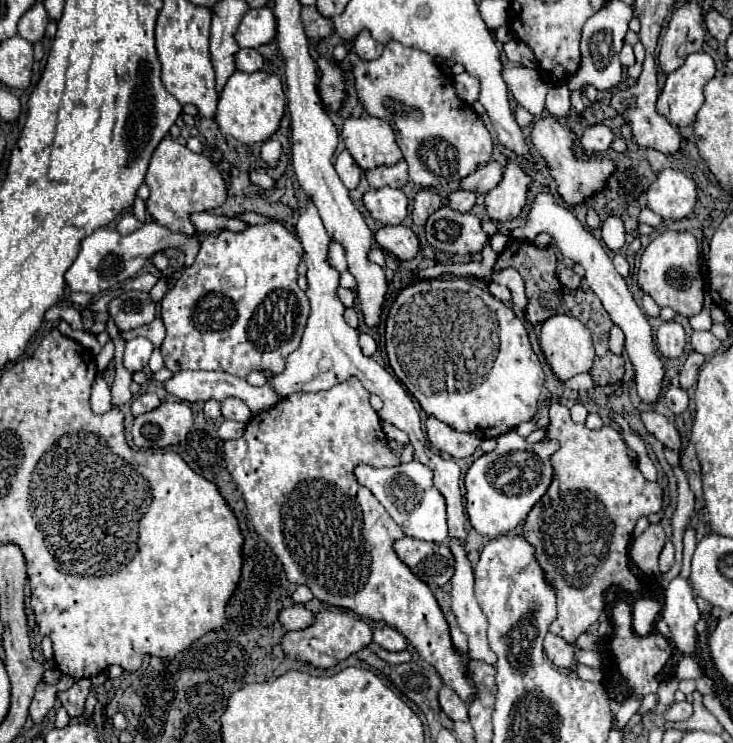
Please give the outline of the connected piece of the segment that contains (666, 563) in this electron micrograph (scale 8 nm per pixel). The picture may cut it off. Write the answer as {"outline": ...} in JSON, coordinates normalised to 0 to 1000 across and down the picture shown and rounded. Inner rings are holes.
{"outline":[[[911,727],[903,746],[900,746],[900,770],[911,770],[920,762],[920,735]]]}

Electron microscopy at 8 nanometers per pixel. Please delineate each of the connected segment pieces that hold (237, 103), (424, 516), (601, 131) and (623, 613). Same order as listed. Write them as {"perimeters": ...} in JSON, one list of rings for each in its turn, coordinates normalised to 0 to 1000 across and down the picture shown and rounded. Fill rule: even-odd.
{"perimeters":[[[[360,94],[344,100],[319,97],[300,127],[292,162],[303,180],[319,183],[333,194],[349,194],[349,191],[363,191],[371,180],[382,175],[387,145],[390,145],[390,127],[385,108],[377,100]]],[[[562,619],[538,630],[508,630],[499,624],[488,624],[483,630],[483,641],[516,670],[516,676],[527,684],[527,689],[551,713],[554,721],[581,729],[606,729],[611,724],[608,673],[592,654],[587,630],[581,630],[576,622]]],[[[821,164],[799,172],[797,180],[794,180],[794,186],[791,186],[794,199],[799,202],[799,207],[813,207],[813,205],[821,207],[821,205],[827,205],[832,199],[835,188],[838,188],[835,172],[827,170],[827,167],[821,167]]],[[[843,810],[835,821],[835,837],[838,837],[838,856],[835,856],[835,878],[840,883],[840,894],[849,904],[849,910],[857,915],[857,921],[862,923],[862,929],[872,938],[883,934],[892,934],[899,923],[899,915],[895,914],[898,904],[903,902],[903,896],[909,894],[909,888],[914,886],[914,864],[900,856],[898,851],[889,851],[884,856],[870,856],[862,848],[862,818],[857,816],[857,810]]]]}

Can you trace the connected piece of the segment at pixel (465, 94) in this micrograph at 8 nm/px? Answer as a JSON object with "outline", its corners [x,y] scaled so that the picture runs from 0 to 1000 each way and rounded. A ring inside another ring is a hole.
{"outline":[[[630,97],[630,100],[619,102],[619,121],[622,121],[625,132],[630,132],[638,140],[644,140],[652,132],[655,113],[652,113],[652,108],[647,102],[641,102],[638,97]]]}

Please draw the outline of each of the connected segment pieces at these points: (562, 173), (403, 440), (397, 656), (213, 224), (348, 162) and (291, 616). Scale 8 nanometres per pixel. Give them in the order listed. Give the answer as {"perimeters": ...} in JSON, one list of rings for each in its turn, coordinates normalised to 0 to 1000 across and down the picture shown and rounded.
{"perimeters":[[[[756,156],[731,162],[731,167],[726,167],[726,178],[723,178],[723,188],[726,188],[729,199],[734,202],[734,207],[742,213],[745,226],[761,250],[764,266],[778,277],[802,275],[805,266],[810,264],[810,258],[819,258],[821,253],[827,253],[827,242],[832,240],[832,231],[838,231],[838,215],[832,215],[829,210],[805,210],[805,213],[786,210],[786,205],[783,205],[786,186],[789,186],[789,180],[780,172],[775,172],[772,167],[761,164],[761,159],[756,159]]],[[[521,565],[521,579],[524,579],[524,584],[527,584],[529,592],[540,592],[540,595],[546,595],[546,598],[557,598],[557,587],[554,587],[548,579],[538,576],[535,571],[527,571],[524,565]]],[[[518,875],[516,878],[518,886],[524,886],[527,891],[532,894],[551,894],[551,891],[559,891],[562,888],[562,880],[557,875],[548,875],[548,878],[529,878],[529,875]]],[[[286,285],[265,288],[259,296],[265,299],[267,312],[278,312],[278,315],[281,315],[281,312],[292,312],[292,310],[306,310],[306,307],[308,307],[308,310],[319,310],[319,312],[336,307],[336,301],[327,299],[327,296],[322,296],[322,293],[292,291],[292,288],[286,288]]],[[[469,202],[467,207],[461,207],[456,223],[458,223],[458,231],[461,231],[464,242],[469,245],[469,250],[472,250],[475,256],[488,253],[488,248],[491,248],[491,237],[494,237],[494,229],[488,226],[488,221],[483,218],[483,213],[480,213],[472,202]]],[[[398,816],[382,824],[382,837],[390,848],[412,848],[428,840],[428,824],[415,816]]]]}

